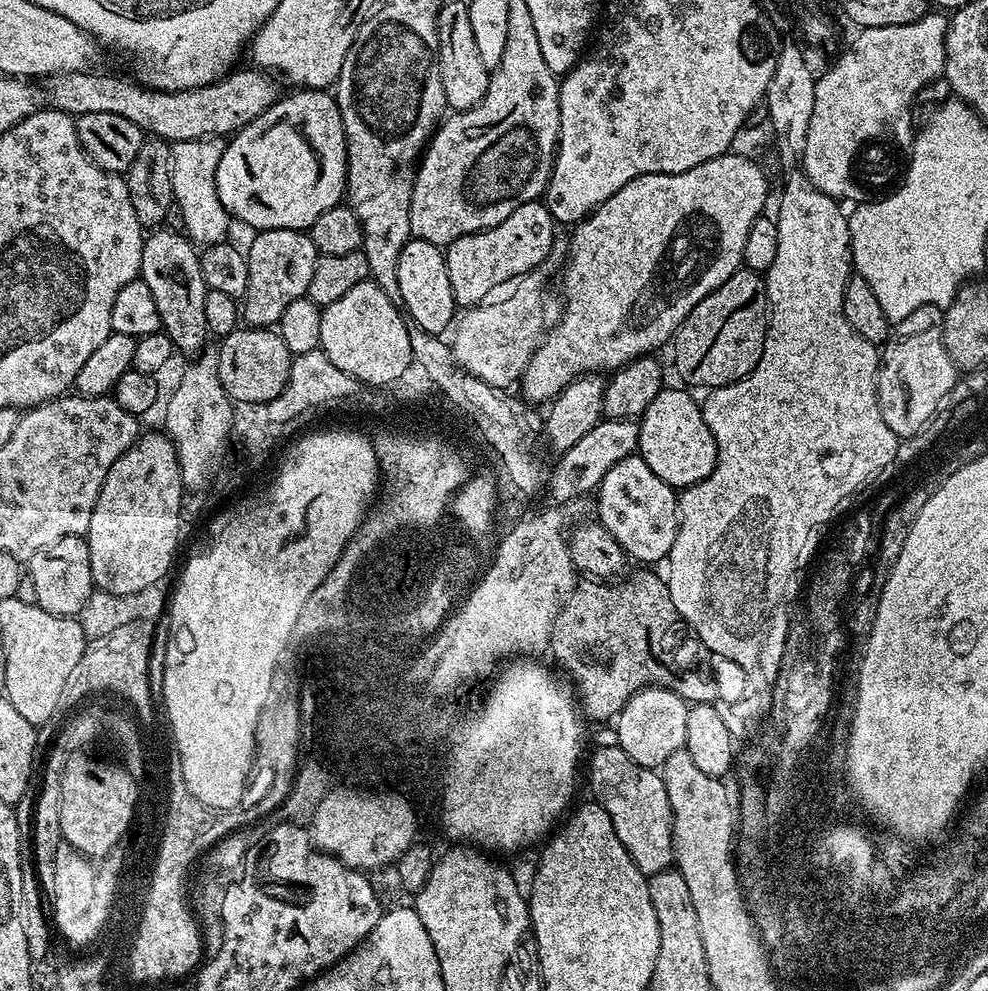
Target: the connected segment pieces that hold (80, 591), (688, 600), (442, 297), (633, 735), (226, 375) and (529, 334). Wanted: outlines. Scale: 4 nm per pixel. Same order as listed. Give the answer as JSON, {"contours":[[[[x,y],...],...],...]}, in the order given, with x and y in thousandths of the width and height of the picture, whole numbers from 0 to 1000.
{"contours":[[[[83,541],[59,543],[55,551],[38,555],[38,559],[27,566],[26,581],[34,587],[34,596],[38,598],[35,608],[38,613],[56,622],[80,623],[83,612],[95,594],[88,544]]],[[[806,172],[798,178],[798,187],[789,198],[789,211],[783,214],[785,227],[787,228],[787,257],[783,259],[783,265],[778,268],[773,279],[773,288],[777,294],[777,336],[773,342],[771,361],[762,375],[753,382],[736,387],[730,392],[720,393],[717,400],[711,404],[715,430],[719,430],[719,438],[723,438],[725,447],[725,469],[720,478],[711,482],[711,486],[699,488],[691,493],[686,501],[686,520],[688,526],[684,532],[682,551],[678,551],[674,562],[676,577],[674,584],[678,603],[686,616],[686,620],[692,625],[693,631],[705,642],[710,651],[721,662],[737,664],[751,672],[755,680],[760,697],[778,697],[779,691],[785,687],[785,681],[789,675],[789,669],[794,663],[794,649],[798,643],[800,625],[798,626],[798,613],[807,608],[812,597],[812,581],[810,576],[819,568],[831,554],[830,543],[834,529],[844,519],[844,511],[857,496],[861,496],[866,488],[879,477],[891,473],[892,469],[898,468],[900,460],[903,460],[903,438],[896,432],[894,424],[891,424],[889,410],[889,398],[887,397],[887,377],[891,374],[892,356],[888,348],[877,345],[872,337],[860,329],[854,320],[854,290],[858,287],[859,279],[863,277],[862,268],[862,245],[860,244],[860,232],[858,231],[858,218],[849,210],[847,203],[841,198],[832,196],[822,189],[813,173]]],[[[418,240],[411,244],[411,248],[407,248],[407,256],[403,256],[403,293],[407,293],[408,314],[417,319],[427,333],[438,337],[454,334],[464,308],[460,293],[455,293],[453,259],[446,247]]],[[[649,694],[637,704],[634,712],[622,724],[626,753],[640,768],[663,776],[672,771],[678,761],[692,754],[694,737],[692,720],[694,708],[685,698],[676,694]]],[[[241,329],[233,338],[222,344],[221,381],[229,398],[240,409],[270,410],[274,404],[281,402],[281,398],[287,396],[297,362],[297,357],[289,353],[289,345],[285,345],[282,334]]],[[[533,274],[531,279],[508,285],[508,289],[500,289],[493,305],[473,312],[470,320],[467,318],[461,324],[455,348],[463,370],[504,392],[513,393],[525,384],[553,335],[549,275]]]]}

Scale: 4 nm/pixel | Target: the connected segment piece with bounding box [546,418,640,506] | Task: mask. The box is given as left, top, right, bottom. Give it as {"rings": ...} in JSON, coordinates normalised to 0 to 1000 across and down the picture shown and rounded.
{"rings":[[[609,422],[597,434],[597,438],[592,438],[586,446],[581,446],[577,454],[573,454],[566,461],[563,469],[558,470],[553,480],[553,493],[560,510],[570,511],[586,506],[586,501],[602,497],[606,492],[607,486],[613,474],[630,462],[641,459],[645,455],[648,446],[648,429],[643,423],[621,424],[618,422]]]}

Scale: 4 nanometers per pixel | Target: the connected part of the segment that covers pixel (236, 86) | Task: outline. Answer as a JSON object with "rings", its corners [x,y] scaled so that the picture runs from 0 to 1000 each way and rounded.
{"rings":[[[236,71],[230,77],[203,89],[183,93],[167,93],[161,89],[136,87],[121,77],[103,77],[100,73],[56,73],[44,82],[48,104],[78,119],[85,115],[119,115],[143,129],[146,135],[171,143],[207,141],[211,138],[231,139],[248,129],[283,100],[278,76],[266,71]]]}

